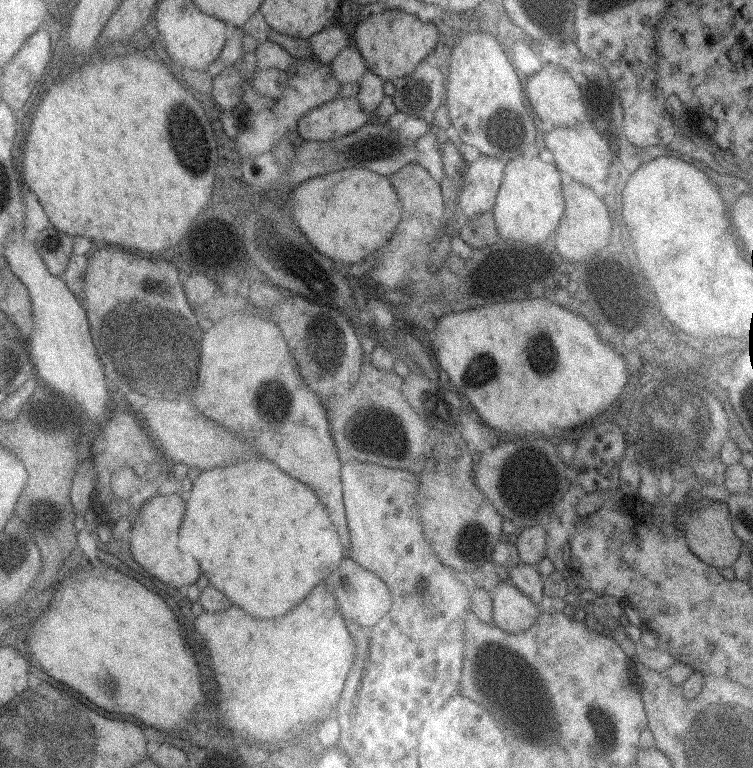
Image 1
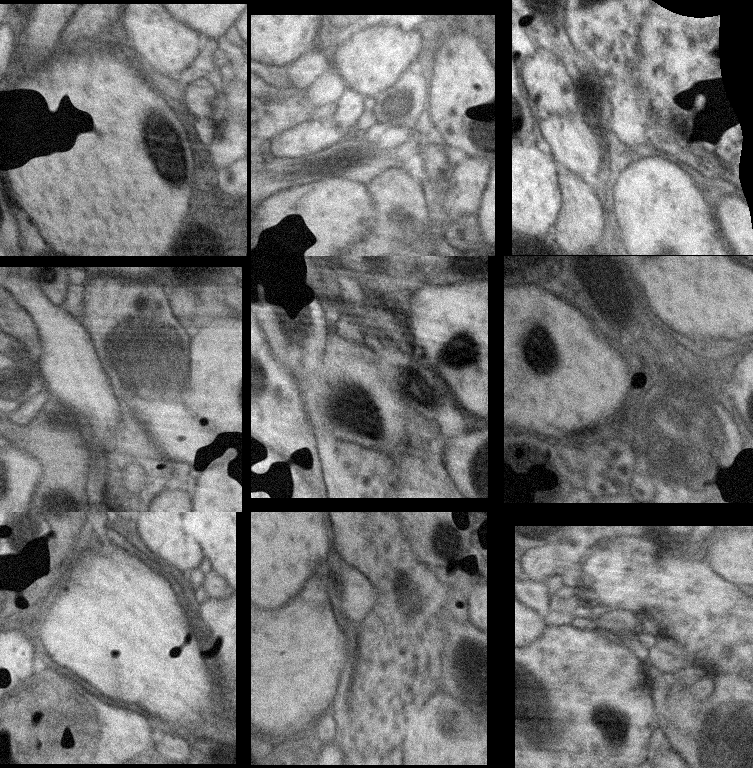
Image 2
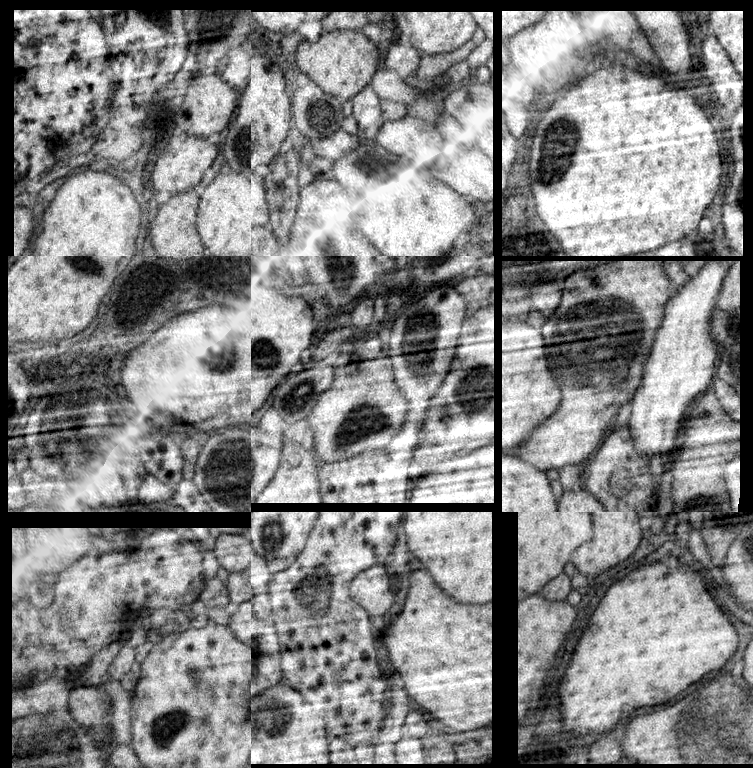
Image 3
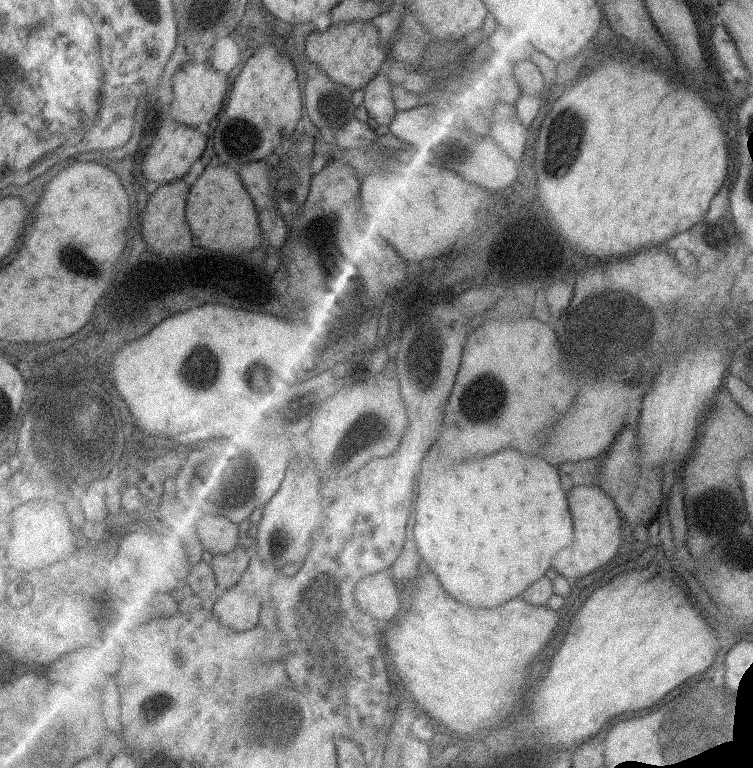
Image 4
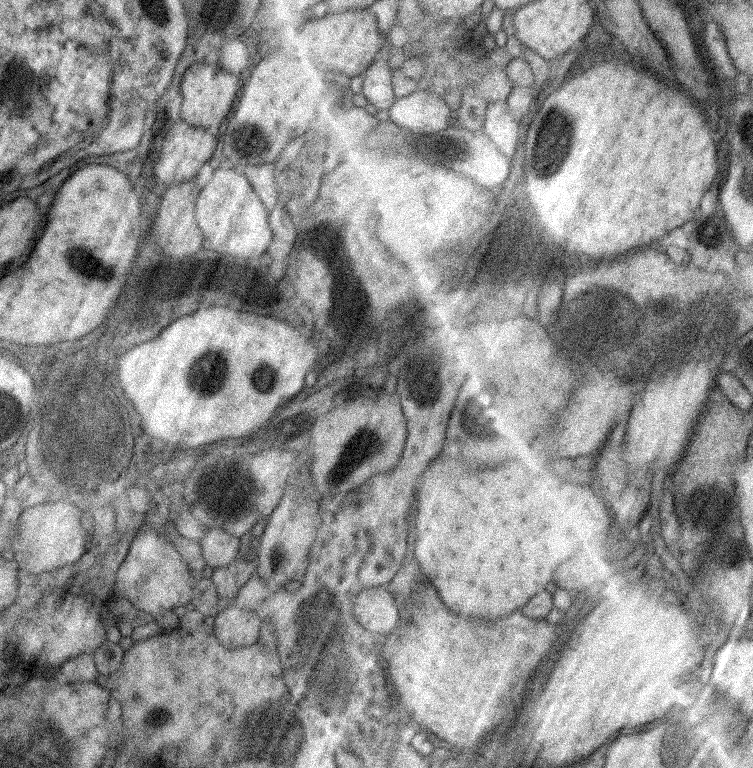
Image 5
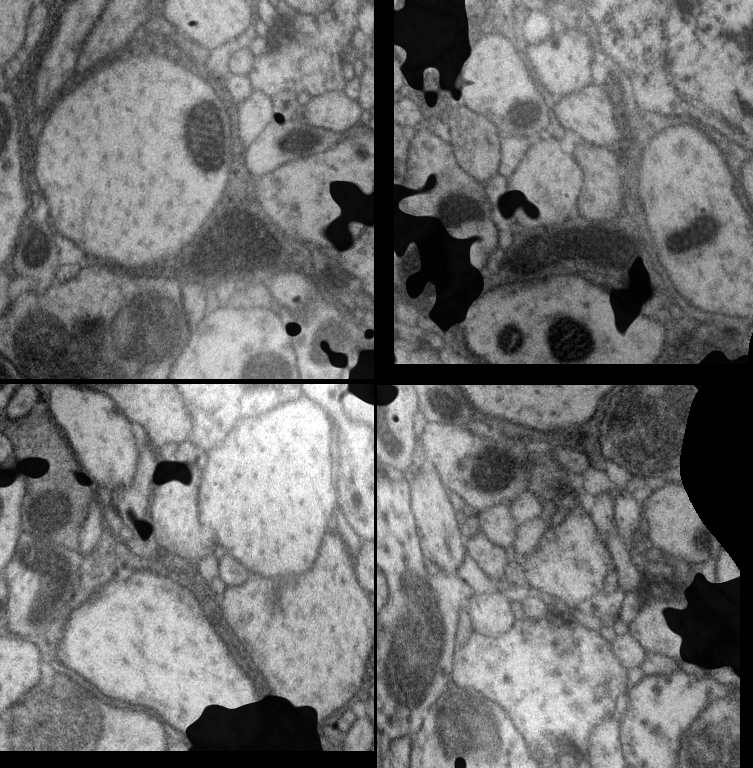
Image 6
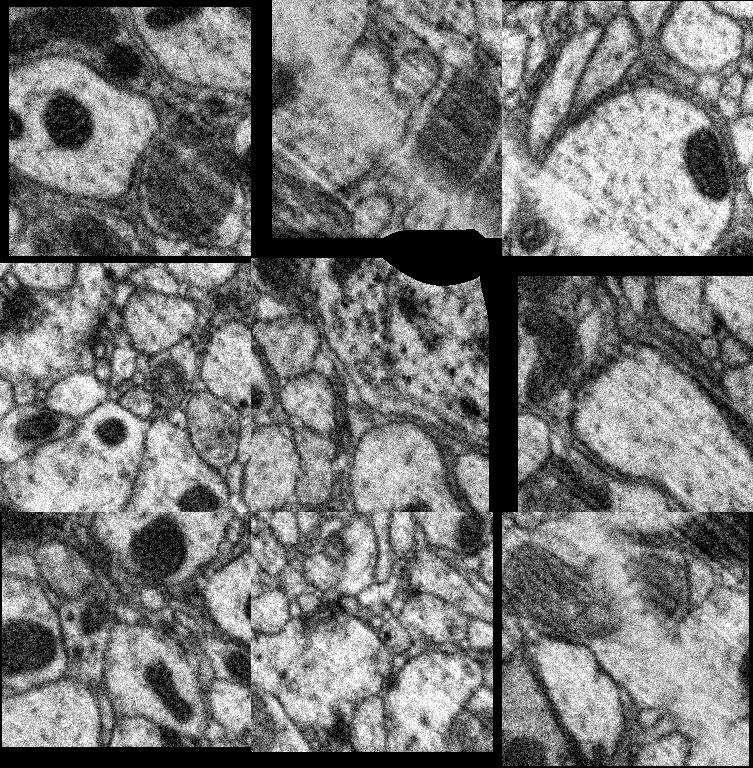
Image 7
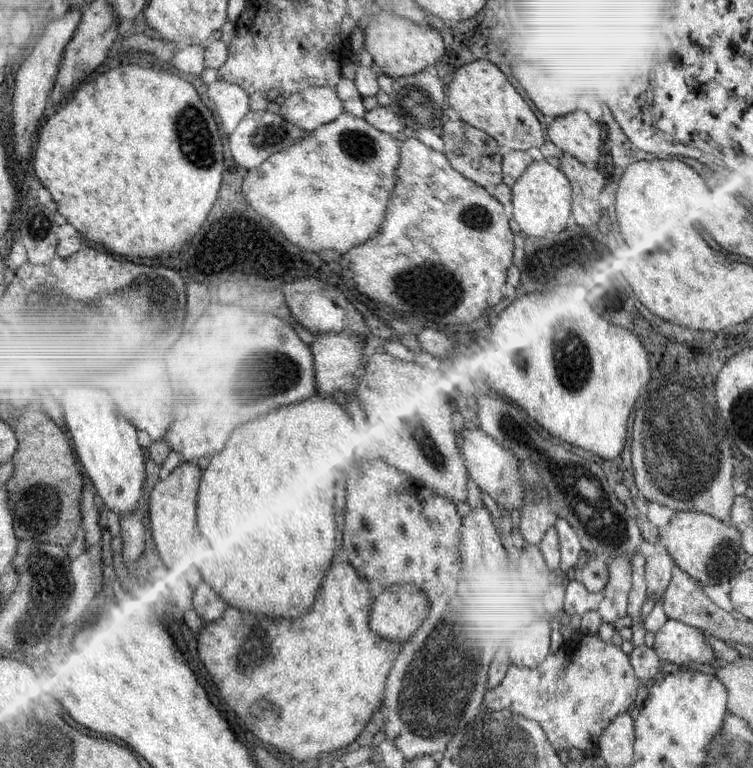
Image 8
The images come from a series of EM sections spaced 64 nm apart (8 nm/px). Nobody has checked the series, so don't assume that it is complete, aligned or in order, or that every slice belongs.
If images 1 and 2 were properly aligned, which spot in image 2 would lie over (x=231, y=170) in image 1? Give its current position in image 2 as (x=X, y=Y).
(x=207, y=177)

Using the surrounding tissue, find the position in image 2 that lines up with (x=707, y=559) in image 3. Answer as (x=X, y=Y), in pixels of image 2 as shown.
(x=76, y=547)

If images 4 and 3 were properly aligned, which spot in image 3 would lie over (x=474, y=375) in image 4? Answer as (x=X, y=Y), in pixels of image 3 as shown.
(x=468, y=366)

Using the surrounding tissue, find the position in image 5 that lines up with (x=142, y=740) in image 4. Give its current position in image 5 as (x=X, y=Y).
(x=143, y=755)

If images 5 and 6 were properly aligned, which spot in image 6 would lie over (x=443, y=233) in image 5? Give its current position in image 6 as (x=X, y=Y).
(x=302, y=218)

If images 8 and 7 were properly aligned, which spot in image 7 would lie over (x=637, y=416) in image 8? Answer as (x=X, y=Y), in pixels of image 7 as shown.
(x=147, y=163)

